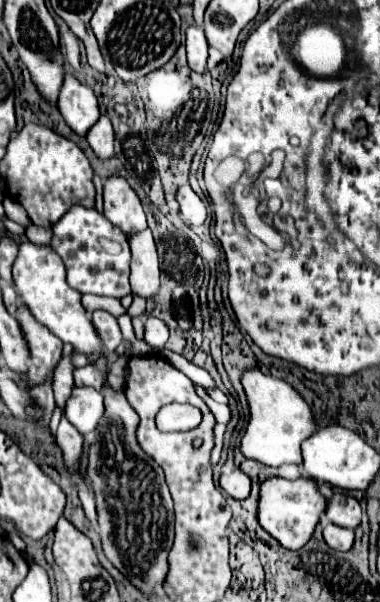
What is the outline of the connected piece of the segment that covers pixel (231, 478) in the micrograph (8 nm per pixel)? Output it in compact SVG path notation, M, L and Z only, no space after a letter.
M231 470L231 472L223 472L221 480L219 480L221 488L235 500L247 500L251 494L251 478L241 472L241 470Z

